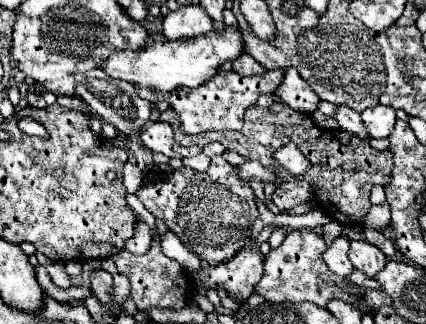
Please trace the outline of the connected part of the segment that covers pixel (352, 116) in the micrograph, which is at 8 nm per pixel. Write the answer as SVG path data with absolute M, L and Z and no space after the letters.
M337 106L337 110L335 110L335 120L337 120L337 124L339 124L341 130L349 130L349 132L353 132L353 134L359 136L361 140L367 138L367 130L363 128L363 122L361 122L359 114L357 114L353 108Z

